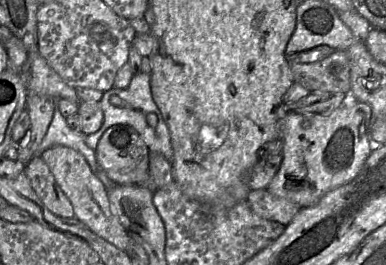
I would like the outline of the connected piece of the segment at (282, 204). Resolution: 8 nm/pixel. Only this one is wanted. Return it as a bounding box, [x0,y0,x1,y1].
[246,189,300,226]

